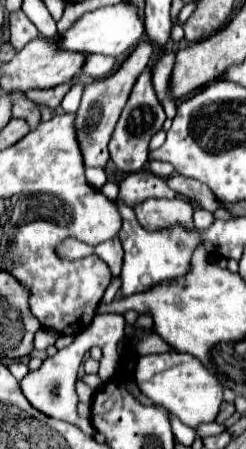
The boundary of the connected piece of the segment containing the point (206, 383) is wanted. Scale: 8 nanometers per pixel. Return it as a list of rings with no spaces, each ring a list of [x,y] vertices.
[[[164,352],[164,354],[152,354],[152,356],[140,356],[136,358],[136,372],[134,372],[136,384],[144,396],[154,400],[154,404],[164,406],[172,414],[176,414],[186,426],[194,428],[202,422],[214,422],[218,408],[222,404],[222,386],[200,366],[198,358],[192,358],[192,354],[182,352]]]

